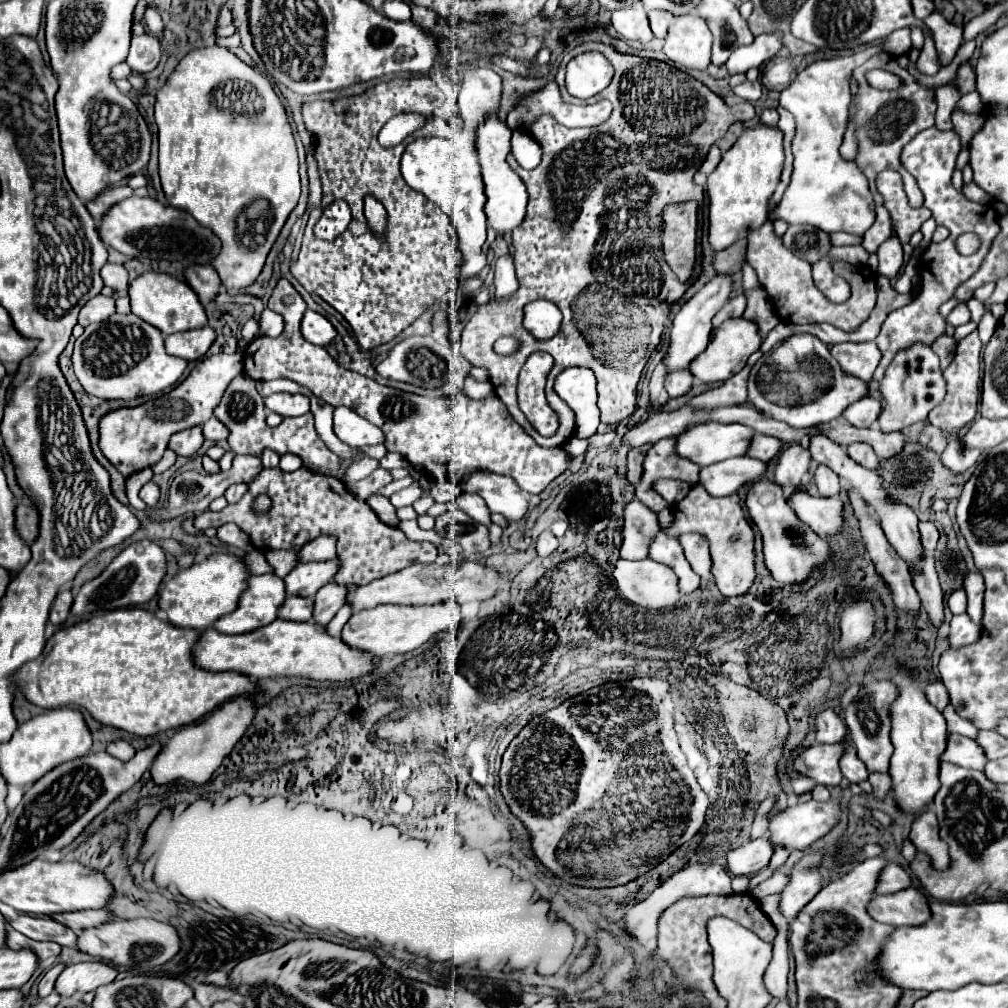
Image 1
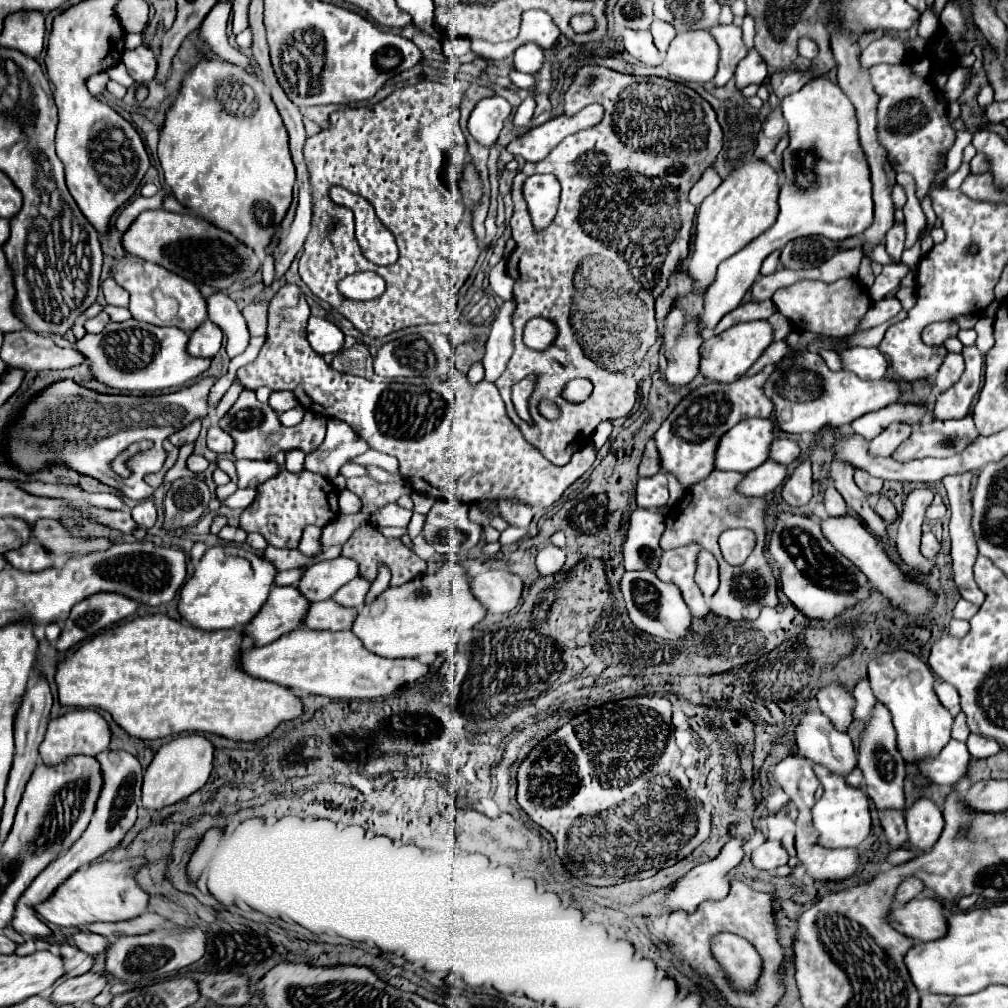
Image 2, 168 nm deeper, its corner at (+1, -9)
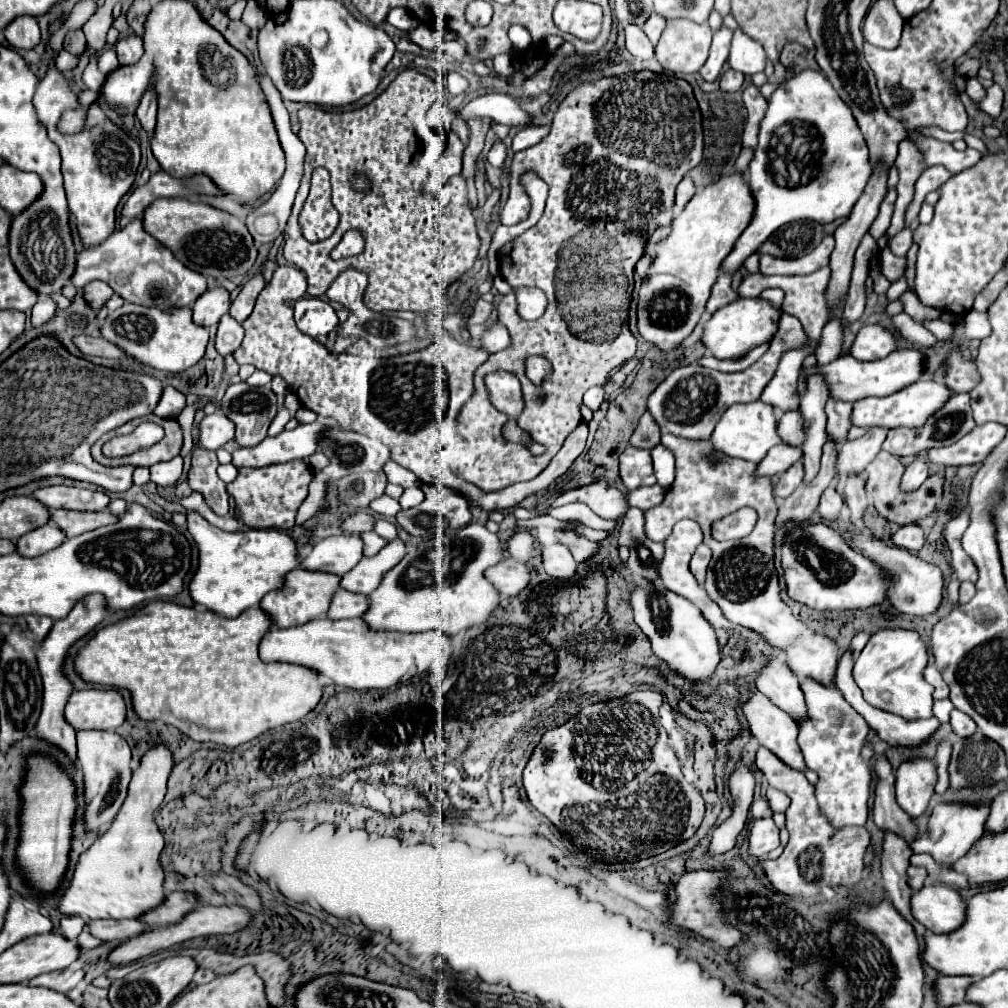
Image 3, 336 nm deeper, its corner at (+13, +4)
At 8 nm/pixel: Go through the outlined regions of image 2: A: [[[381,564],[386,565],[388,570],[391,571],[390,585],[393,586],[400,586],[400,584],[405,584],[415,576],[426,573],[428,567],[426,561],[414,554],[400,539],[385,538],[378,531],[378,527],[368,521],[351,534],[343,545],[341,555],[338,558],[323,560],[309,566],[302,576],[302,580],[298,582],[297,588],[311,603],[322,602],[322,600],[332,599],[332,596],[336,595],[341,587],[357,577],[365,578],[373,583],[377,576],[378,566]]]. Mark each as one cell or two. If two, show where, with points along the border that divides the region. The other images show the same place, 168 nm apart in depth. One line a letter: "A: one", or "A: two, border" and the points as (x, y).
A: two, border (341, 555), (351, 557), (356, 561), (360, 576)

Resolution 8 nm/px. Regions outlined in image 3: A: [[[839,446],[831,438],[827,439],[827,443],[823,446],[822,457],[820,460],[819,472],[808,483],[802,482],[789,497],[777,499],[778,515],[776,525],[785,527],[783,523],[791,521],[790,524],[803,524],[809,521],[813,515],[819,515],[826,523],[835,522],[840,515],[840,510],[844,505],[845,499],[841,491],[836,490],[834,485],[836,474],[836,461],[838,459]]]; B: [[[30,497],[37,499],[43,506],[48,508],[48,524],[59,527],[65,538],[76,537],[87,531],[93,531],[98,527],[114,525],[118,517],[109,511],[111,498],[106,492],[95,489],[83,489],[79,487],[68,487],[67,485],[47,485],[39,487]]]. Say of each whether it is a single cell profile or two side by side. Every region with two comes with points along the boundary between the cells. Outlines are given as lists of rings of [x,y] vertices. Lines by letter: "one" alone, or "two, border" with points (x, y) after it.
A: two, border (833, 485), (830, 485), (820, 495), (816, 510), (817, 514)
B: two, border (48, 508), (50, 506), (88, 511), (108, 508)

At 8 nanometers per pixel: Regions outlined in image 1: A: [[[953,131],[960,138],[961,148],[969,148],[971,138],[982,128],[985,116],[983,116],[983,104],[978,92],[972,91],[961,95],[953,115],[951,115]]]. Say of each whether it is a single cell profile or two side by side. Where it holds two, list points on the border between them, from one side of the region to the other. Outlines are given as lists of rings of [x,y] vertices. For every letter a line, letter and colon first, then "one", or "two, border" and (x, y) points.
A: two, border (953, 112), (960, 110), (966, 113), (982, 114)

